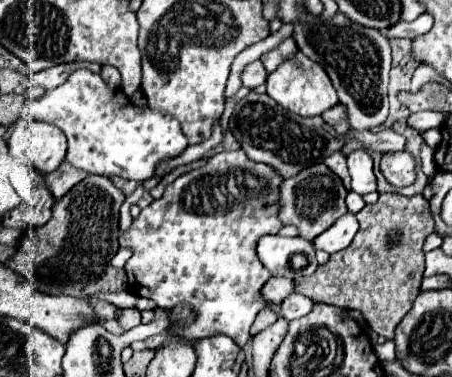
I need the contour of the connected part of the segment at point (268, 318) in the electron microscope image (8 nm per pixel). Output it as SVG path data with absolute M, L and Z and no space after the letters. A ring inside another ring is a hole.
M268 307L268 309L260 309L260 313L256 315L256 321L254 321L254 325L252 325L252 335L254 333L258 333L258 331L262 331L262 329L266 329L268 325L272 325L276 321L276 315L272 313L272 309Z

